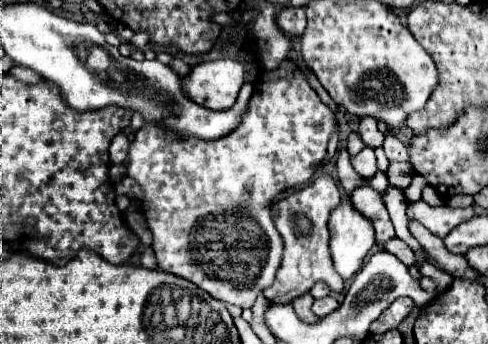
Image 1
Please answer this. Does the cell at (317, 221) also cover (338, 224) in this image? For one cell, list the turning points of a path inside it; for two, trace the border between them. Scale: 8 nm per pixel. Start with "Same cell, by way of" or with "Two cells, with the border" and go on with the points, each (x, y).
Two cells, with the border (343, 194), (341, 202), (330, 214), (328, 228), (330, 231), (330, 250), (335, 269), (344, 279), (344, 282), (348, 283)

